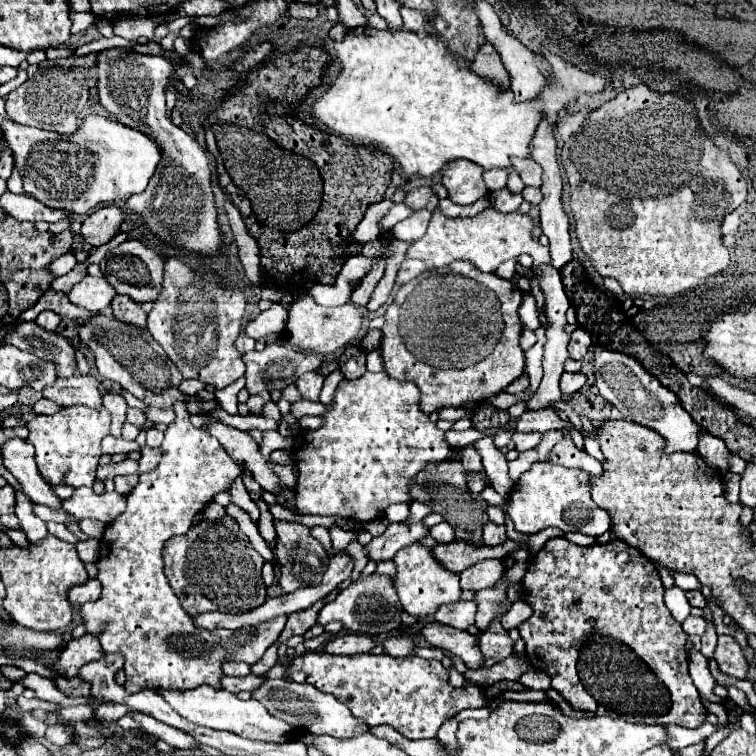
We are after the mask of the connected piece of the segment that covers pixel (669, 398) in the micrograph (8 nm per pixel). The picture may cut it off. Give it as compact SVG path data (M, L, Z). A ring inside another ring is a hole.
M601 351L595 355L595 369L597 369L597 389L605 401L617 407L627 419L641 423L653 431L657 431L665 439L665 453L695 453L699 445L699 431L701 427L691 419L691 415L681 407L677 395L665 389L655 377L651 377L637 361L629 359L627 355L617 355L609 351Z

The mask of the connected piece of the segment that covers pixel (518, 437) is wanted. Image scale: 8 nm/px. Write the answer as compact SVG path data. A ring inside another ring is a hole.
M513 433L513 441L517 445L517 451L527 451L527 449L533 449L539 441L541 441L541 433Z

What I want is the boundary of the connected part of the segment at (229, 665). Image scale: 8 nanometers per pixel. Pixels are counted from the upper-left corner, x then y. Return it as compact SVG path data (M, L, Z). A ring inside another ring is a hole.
M223 661L221 669L223 669L225 675L237 675L237 677L243 677L243 675L251 673L249 665L245 665L243 661Z

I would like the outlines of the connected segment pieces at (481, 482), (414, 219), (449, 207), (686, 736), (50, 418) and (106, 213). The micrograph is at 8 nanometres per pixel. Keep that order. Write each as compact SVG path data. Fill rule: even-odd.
M485 471L483 473L471 473L467 475L467 489L471 493L481 493L485 489Z
M415 211L409 219L397 223L393 227L393 233L401 241L417 241L425 235L429 219L431 219L431 211Z
M481 197L479 201L475 201L473 205L457 205L453 203L451 199L441 199L439 203L439 209L441 213L449 215L449 217L475 217L477 213L481 213L483 209L487 209L491 203L489 203L489 197Z
M703 721L701 727L697 729L687 729L687 727L679 727L679 725L667 725L667 733L671 733L669 737L669 747L671 751L677 751L681 747L689 747L705 741L711 733L715 731L715 725L711 725L709 721Z
M85 405L63 407L55 415L37 415L27 423L29 437L27 441L35 447L35 459L39 473L51 485L71 485L71 487L93 487L95 469L99 465L101 441L111 431L111 413L101 409L91 409Z
M109 205L109 207L103 207L103 209L91 213L83 221L81 235L89 245L101 247L101 245L109 243L113 235L119 233L121 223L123 223L123 211L115 205Z

